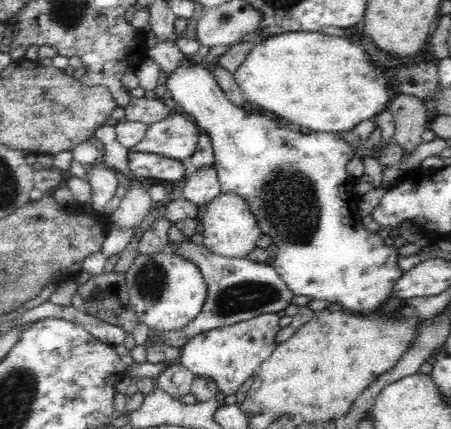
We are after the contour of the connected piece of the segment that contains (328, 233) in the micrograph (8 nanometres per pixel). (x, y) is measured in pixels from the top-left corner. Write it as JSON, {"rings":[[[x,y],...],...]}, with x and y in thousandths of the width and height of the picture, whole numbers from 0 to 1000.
{"rings":[[[408,142],[373,182],[373,212],[381,217],[381,231],[399,245],[399,259],[415,268],[439,296],[443,305],[455,305],[468,324],[475,350],[475,382],[479,406],[483,406],[486,429],[490,431],[492,452],[528,452],[528,459],[545,466],[545,478],[554,480],[559,499],[585,548],[601,552],[608,569],[616,573],[608,613],[601,618],[623,641],[623,653],[634,660],[636,671],[654,688],[678,688],[692,692],[692,699],[723,699],[734,706],[754,706],[767,723],[794,725],[796,730],[843,730],[843,720],[854,706],[860,706],[871,683],[876,660],[891,646],[894,632],[882,620],[885,592],[880,578],[869,573],[863,562],[838,550],[836,541],[823,543],[807,522],[803,522],[803,501],[794,494],[794,469],[798,455],[785,443],[785,431],[794,424],[789,413],[778,413],[769,403],[769,385],[780,366],[794,361],[785,354],[785,343],[772,331],[754,322],[754,315],[741,308],[687,308],[674,312],[670,308],[647,305],[636,294],[625,294],[612,277],[603,275],[603,266],[588,259],[545,259],[534,249],[525,249],[503,228],[483,189],[470,177],[470,161],[450,152],[417,152],[417,142]]]}

